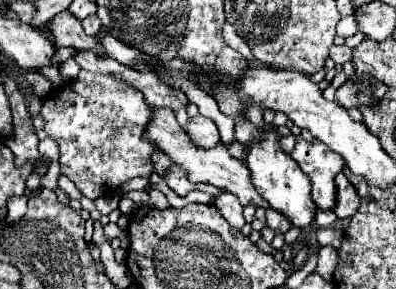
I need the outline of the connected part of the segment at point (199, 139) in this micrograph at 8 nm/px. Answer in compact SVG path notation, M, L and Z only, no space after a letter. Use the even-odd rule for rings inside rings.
M203 115L189 117L185 131L187 131L191 143L199 149L211 149L219 143L219 131L209 117L203 117Z

